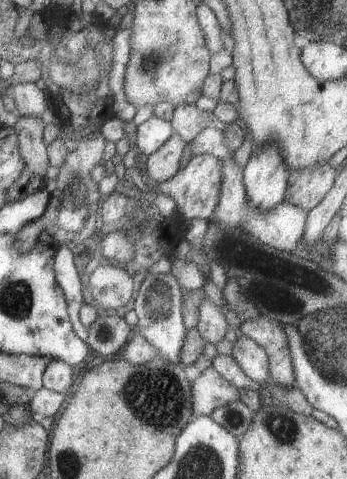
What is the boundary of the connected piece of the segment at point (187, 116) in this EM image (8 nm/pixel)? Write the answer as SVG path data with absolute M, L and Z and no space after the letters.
M183 104L176 109L172 122L176 133L180 133L185 141L191 143L201 135L203 129L213 126L215 120L213 113L202 111L196 104Z

